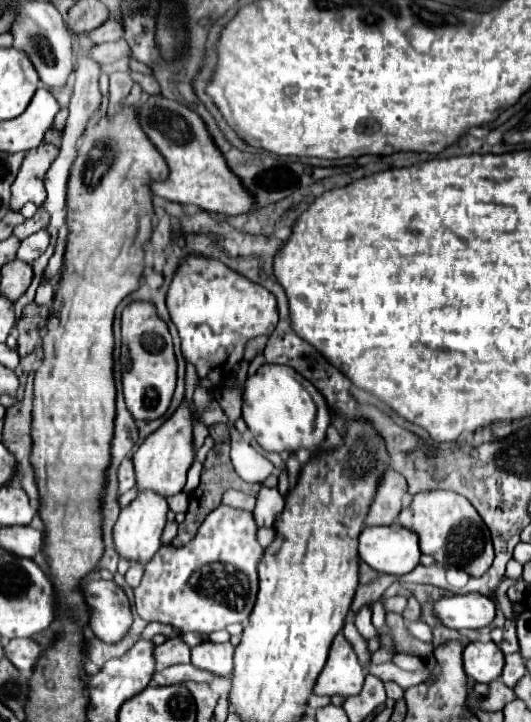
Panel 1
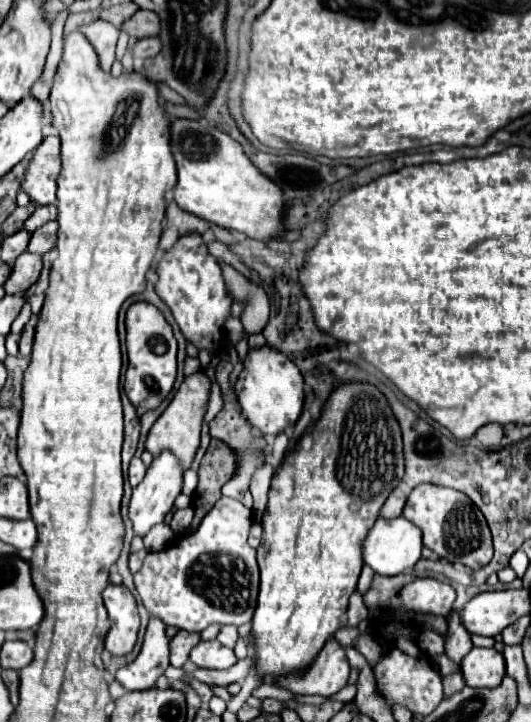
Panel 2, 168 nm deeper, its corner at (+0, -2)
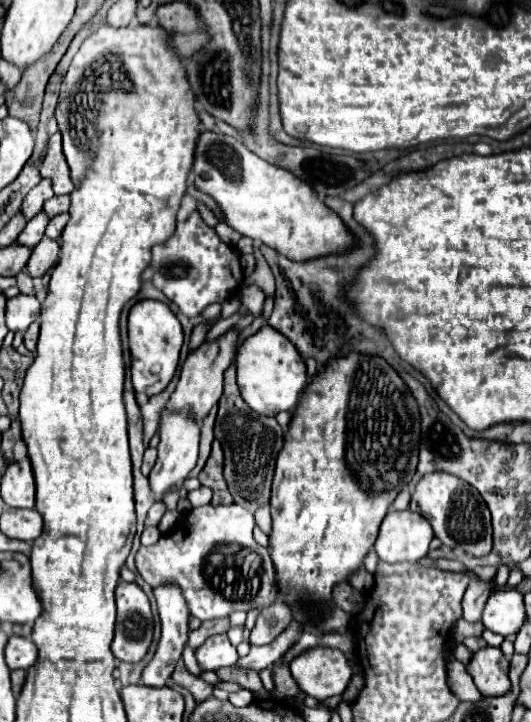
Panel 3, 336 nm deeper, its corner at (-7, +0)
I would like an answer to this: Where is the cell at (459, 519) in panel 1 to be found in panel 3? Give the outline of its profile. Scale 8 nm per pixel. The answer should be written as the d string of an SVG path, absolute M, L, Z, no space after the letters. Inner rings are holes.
M442 472L428 474L416 484L409 506L411 511L421 514L430 522L436 538L444 546L462 548L470 556L486 556L492 550L490 510L482 496L464 480Z

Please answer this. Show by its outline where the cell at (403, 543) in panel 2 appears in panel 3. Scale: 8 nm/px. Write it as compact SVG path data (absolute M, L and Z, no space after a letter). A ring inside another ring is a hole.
M410 510L388 512L374 550L378 552L378 558L388 564L418 562L428 554L432 538L432 526L420 514Z

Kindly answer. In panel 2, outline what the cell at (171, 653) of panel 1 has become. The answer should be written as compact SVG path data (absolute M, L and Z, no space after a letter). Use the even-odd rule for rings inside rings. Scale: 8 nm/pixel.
M179 630L179 634L171 640L171 664L175 668L183 668L183 664L187 662L189 658L189 652L195 644L199 644L201 636L199 632L185 632L185 630Z

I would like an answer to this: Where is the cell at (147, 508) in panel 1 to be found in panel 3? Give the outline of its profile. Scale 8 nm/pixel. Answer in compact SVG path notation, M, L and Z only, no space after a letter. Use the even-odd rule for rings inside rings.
M162 410L162 418L160 418L160 444L158 444L158 460L150 472L150 490L154 494L154 500L162 500L164 494L176 490L181 498L186 498L188 491L184 488L184 480L188 478L188 474L194 470L196 460L198 460L198 440L200 440L200 426L196 422L192 422L190 414L182 412L170 412Z

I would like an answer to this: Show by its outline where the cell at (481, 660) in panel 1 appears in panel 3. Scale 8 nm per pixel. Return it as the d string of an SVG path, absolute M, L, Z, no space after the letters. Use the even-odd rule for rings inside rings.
M486 646L474 652L466 670L472 674L474 684L482 696L502 696L510 690L508 666L510 662L500 648Z

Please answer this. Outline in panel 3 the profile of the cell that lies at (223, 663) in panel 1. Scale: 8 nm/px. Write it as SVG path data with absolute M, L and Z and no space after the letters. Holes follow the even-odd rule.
M218 634L218 636L210 636L196 650L196 658L204 670L216 670L222 666L234 666L238 660L238 652L230 644L226 634Z

